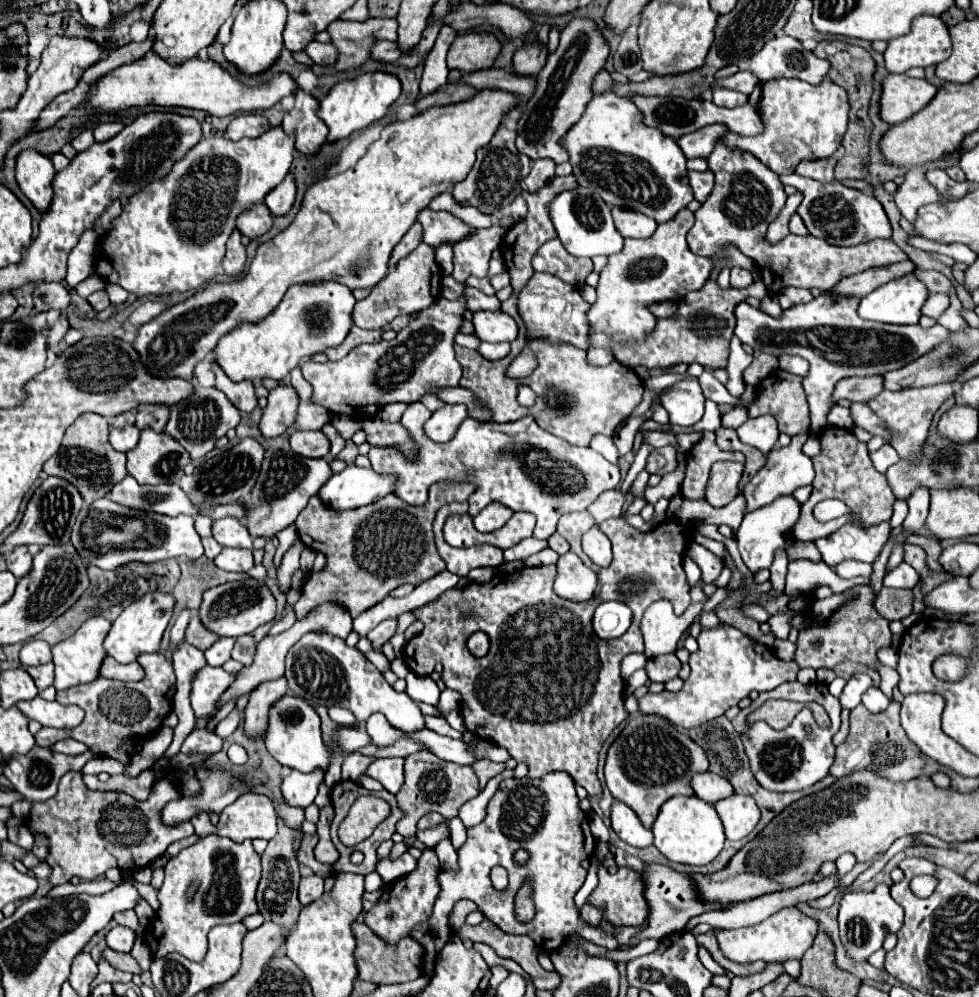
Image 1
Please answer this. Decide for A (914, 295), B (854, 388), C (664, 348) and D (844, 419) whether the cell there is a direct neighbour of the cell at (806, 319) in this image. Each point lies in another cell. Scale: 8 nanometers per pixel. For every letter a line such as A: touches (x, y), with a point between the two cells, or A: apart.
A: touches (879, 321)
B: touches (847, 377)
C: touches (735, 317)
D: touches (826, 415)

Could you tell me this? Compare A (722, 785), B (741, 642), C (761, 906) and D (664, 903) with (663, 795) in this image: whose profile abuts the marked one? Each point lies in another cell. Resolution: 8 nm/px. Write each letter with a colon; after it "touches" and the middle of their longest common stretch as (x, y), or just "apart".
A: touches (692, 778)
B: touches (665, 718)
C: apart
D: apart

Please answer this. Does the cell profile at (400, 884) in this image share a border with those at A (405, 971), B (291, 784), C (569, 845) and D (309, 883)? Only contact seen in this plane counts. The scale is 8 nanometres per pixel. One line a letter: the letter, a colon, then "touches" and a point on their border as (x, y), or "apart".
A: touches (382, 939)
B: apart
C: touches (433, 905)
D: apart

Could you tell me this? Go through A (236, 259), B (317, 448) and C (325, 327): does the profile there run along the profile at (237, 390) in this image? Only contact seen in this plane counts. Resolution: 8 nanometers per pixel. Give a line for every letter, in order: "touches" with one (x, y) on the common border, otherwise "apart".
A: apart
B: apart
C: touches (230, 377)

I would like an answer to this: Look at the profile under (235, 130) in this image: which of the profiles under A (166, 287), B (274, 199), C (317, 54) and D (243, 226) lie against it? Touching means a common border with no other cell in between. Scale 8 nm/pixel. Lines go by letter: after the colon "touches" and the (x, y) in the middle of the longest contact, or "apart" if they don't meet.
A: touches (244, 137)
B: apart
C: apart
D: apart

